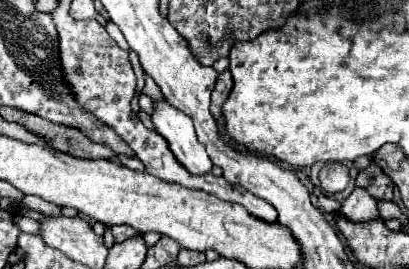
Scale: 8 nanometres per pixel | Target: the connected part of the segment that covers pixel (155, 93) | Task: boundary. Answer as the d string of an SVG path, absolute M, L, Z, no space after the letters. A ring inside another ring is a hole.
M145 74L145 86L142 92L148 95L153 101L164 99L164 96L159 87L156 85L154 80L147 74Z

